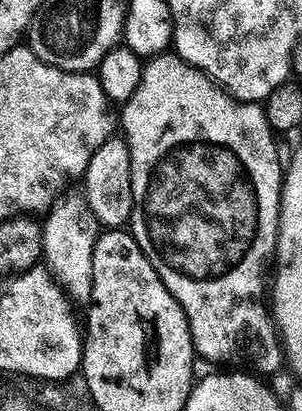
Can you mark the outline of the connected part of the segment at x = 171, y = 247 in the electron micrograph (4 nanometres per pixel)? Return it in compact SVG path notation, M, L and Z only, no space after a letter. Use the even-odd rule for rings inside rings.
M175 52L156 54L142 65L139 88L124 102L119 110L119 130L125 139L131 156L131 192L133 193L133 216L131 233L139 244L155 272L163 280L166 288L175 296L189 321L189 331L193 337L193 349L209 362L234 362L234 367L248 368L261 376L273 374L281 366L283 346L271 317L266 293L265 265L270 265L277 249L277 222L281 219L281 184L283 181L283 158L277 155L275 132L267 124L264 105L255 102L238 102L230 98L213 79L201 71L187 65Z

